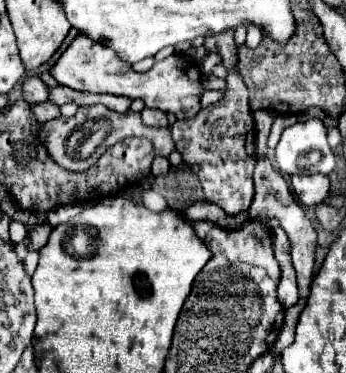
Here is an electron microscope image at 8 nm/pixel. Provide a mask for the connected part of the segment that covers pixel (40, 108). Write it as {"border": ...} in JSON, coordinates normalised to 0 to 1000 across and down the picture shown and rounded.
{"border":[[[127,273],[127,279],[92,279],[87,290],[92,290],[92,300],[98,300],[98,311],[104,311],[104,322],[110,322],[116,332],[127,332],[127,327],[139,327],[145,316],[162,316],[162,311],[173,306],[168,284],[150,284],[145,273]]]}

